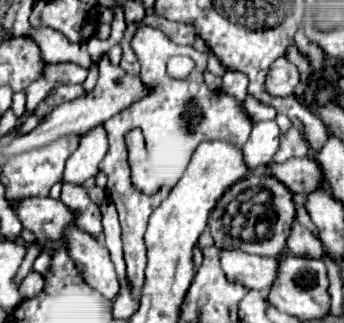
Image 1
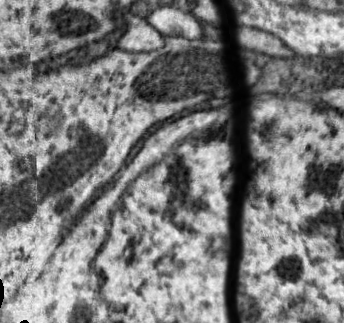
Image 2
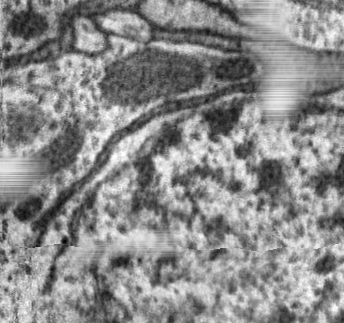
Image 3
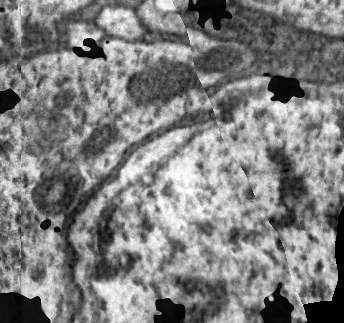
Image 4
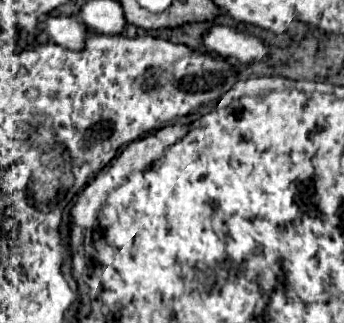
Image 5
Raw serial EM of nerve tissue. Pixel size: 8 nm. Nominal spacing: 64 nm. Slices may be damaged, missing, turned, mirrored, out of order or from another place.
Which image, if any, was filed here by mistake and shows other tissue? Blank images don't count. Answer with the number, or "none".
1

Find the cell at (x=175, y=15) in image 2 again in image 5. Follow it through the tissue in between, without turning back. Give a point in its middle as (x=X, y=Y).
(x=104, y=16)

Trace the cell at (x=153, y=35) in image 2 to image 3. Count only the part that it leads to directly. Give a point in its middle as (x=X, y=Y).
(x=86, y=38)

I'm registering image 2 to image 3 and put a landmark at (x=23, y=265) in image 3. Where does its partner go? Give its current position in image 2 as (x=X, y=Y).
(x=24, y=264)

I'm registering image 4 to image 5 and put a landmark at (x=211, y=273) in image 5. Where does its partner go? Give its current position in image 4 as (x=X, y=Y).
(x=210, y=292)

